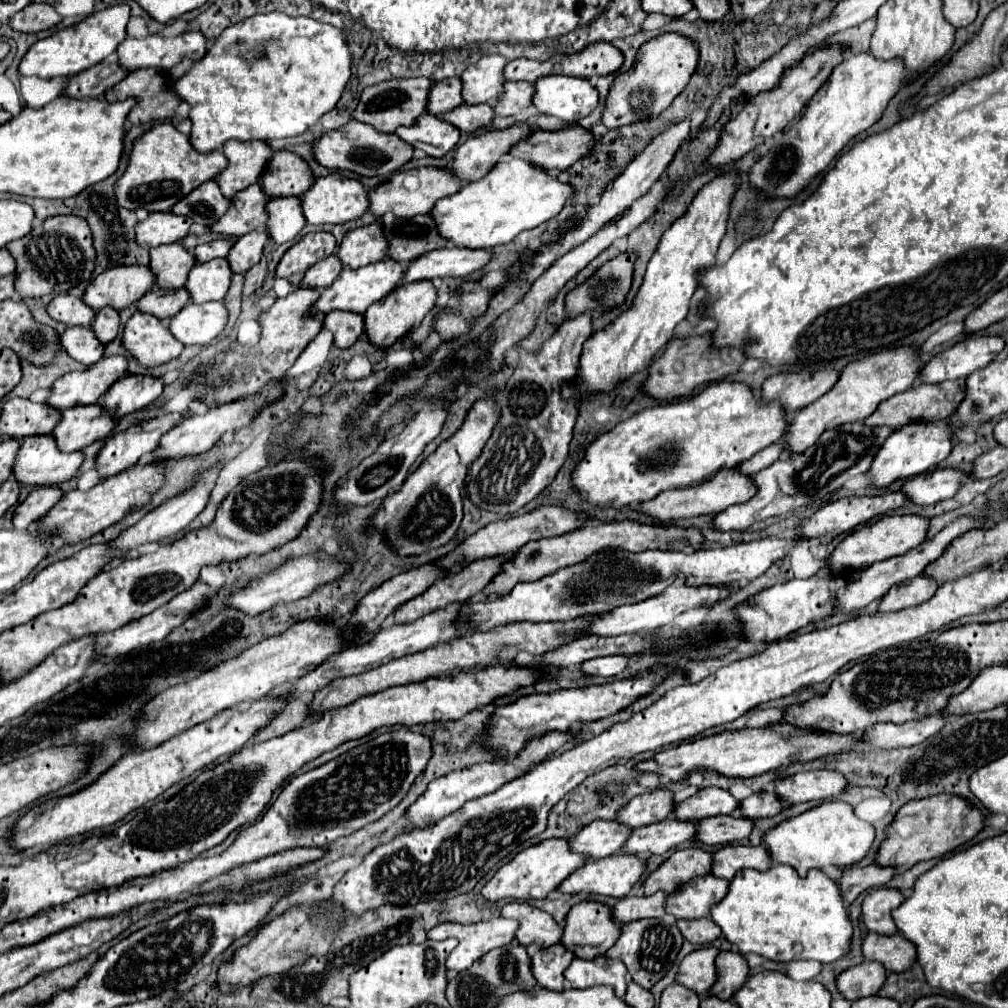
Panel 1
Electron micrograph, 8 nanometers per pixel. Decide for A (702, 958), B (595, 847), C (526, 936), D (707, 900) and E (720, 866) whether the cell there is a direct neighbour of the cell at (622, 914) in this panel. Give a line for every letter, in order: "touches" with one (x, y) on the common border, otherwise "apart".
A: apart
B: apart
C: apart
D: touches (665, 903)
E: apart

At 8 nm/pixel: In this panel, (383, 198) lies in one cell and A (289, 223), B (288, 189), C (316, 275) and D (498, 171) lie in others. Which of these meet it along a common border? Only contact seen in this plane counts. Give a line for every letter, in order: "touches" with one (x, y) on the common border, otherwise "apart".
A: apart
B: apart
C: apart
D: touches (443, 197)

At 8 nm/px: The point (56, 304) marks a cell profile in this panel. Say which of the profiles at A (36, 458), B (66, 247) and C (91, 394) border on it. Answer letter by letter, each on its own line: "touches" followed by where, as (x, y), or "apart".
A: apart
B: touches (60, 294)
C: apart

